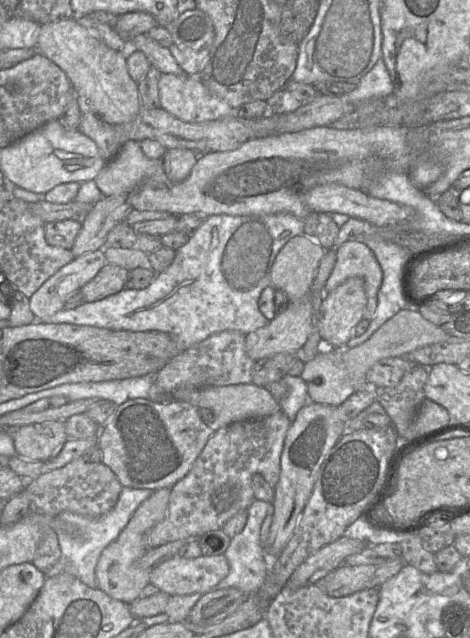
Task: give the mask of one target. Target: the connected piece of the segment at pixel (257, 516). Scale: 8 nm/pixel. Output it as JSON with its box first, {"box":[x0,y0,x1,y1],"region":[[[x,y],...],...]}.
{"box":[215,500,274,596],"region":[[[254,500],[248,507],[247,521],[243,530],[231,539],[227,550],[223,554],[229,564],[229,573],[216,585],[215,590],[235,588],[246,596],[250,596],[262,586],[268,569],[274,560],[267,554],[260,541],[261,525],[268,513],[272,514],[272,504],[262,500]]]}

